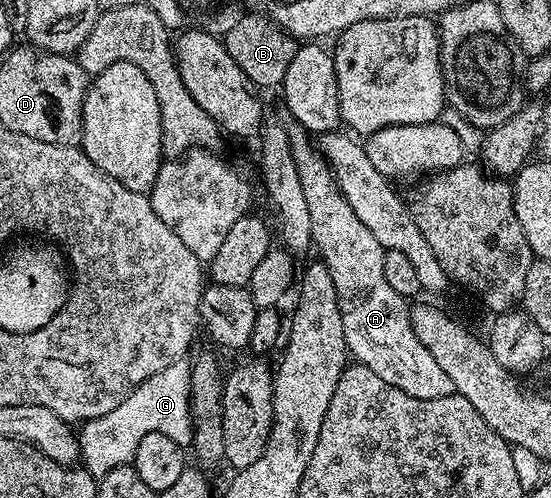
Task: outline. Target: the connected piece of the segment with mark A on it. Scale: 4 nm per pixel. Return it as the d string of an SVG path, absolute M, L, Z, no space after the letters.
M291 122L287 124L287 134L291 139L293 162L297 162L297 178L301 178L301 190L305 193L305 206L309 206L311 239L314 247L319 247L318 255L333 278L333 286L337 286L337 306L341 326L345 326L348 353L358 363L369 366L373 374L385 378L389 386L397 386L397 390L405 390L405 394L413 394L413 398L452 395L455 387L449 382L449 374L437 366L437 358L421 346L413 330L408 301L389 287L381 242L369 234L361 218L357 218L349 202L345 202L335 184L334 172L307 129Z

